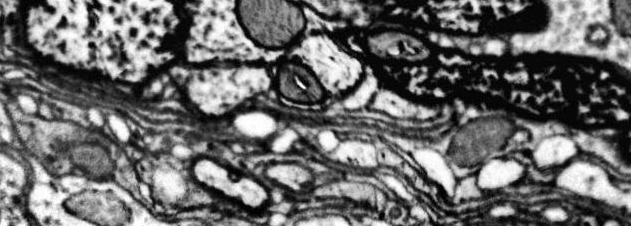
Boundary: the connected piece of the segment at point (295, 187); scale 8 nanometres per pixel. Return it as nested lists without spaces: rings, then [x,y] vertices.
[[[273,162],[267,164],[265,168],[265,176],[273,182],[277,182],[279,186],[293,190],[293,192],[303,192],[311,188],[313,182],[313,174],[309,168],[295,164],[295,162]]]

